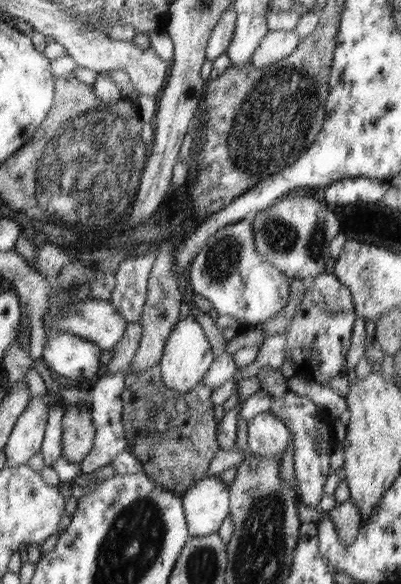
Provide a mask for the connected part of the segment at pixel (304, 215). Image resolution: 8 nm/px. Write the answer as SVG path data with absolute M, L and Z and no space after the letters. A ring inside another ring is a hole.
M305 191L296 192L296 196L285 195L272 206L252 214L248 220L255 230L255 244L260 254L292 280L309 281L323 274L330 256L330 242L340 232L338 216L316 198L307 196Z

